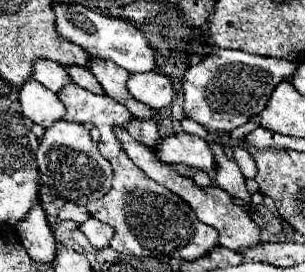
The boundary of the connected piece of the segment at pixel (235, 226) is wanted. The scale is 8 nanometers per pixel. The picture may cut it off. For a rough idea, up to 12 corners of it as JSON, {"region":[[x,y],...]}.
{"region":[[115,129],[121,147],[153,181],[177,193],[219,245],[235,253],[261,243],[255,221],[221,187],[177,175]]}

